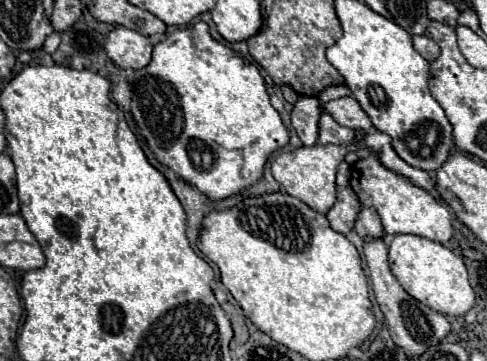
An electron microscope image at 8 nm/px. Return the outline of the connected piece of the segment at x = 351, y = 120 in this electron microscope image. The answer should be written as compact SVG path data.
M340 98L340 100L332 100L332 104L324 104L324 110L340 124L348 126L348 128L360 128L360 130L372 130L372 122L368 118L368 114L360 108L360 104L352 98Z

